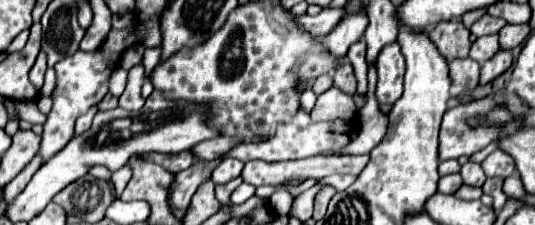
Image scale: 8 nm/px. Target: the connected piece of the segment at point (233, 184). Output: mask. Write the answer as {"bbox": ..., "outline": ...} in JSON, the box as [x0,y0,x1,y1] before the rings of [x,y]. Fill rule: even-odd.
{"bbox":[215,176,243,204],"outline":[[[239,176],[234,180],[231,180],[231,182],[223,184],[223,186],[215,186],[215,196],[219,198],[219,202],[221,202],[221,204],[227,204],[231,192],[233,192],[233,190],[235,190],[242,182],[243,180],[241,176]]]}

